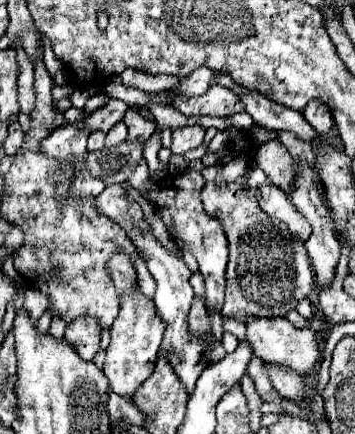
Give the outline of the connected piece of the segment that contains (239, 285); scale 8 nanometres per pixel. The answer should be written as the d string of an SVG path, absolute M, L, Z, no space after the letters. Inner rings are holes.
M239 177L239 179L237 179L237 181L233 181L233 183L219 183L219 185L217 185L217 183L205 183L203 193L201 193L201 201L203 201L205 211L207 211L209 215L217 217L217 219L223 223L223 229L225 229L227 239L229 239L227 289L225 289L225 305L223 305L223 309L221 309L221 315L223 315L223 317L237 319L239 323L247 323L247 319L249 319L249 317L267 317L267 319L271 319L271 317L285 317L291 309L295 309L295 307L297 307L297 303L299 303L301 299L307 299L307 295L311 293L311 289L313 289L313 285L315 285L315 271L311 269L311 261L309 261L309 255L307 255L307 249L305 249L303 241L299 241L297 237L293 237L293 235L289 233L287 225L283 225L281 221L277 221L277 219L269 217L269 215L267 215L267 213L263 213L261 209L257 209L257 203L253 203L251 199L247 199L247 197L245 197L245 179L243 179L243 177Z

